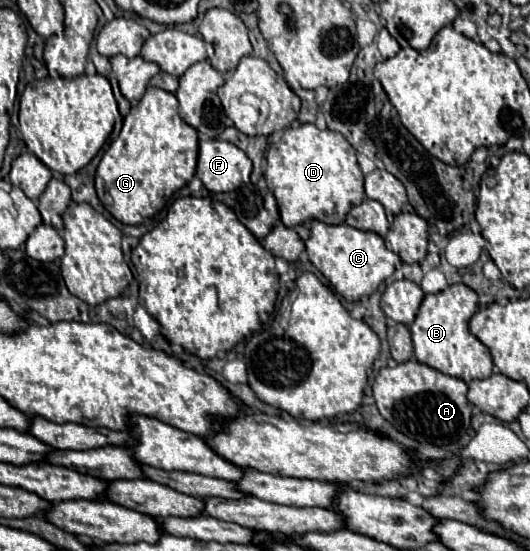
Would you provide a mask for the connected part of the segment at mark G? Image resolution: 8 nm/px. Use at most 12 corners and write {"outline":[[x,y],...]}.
{"outline":[[148,87],[94,177],[140,225],[194,177],[198,133]]}

